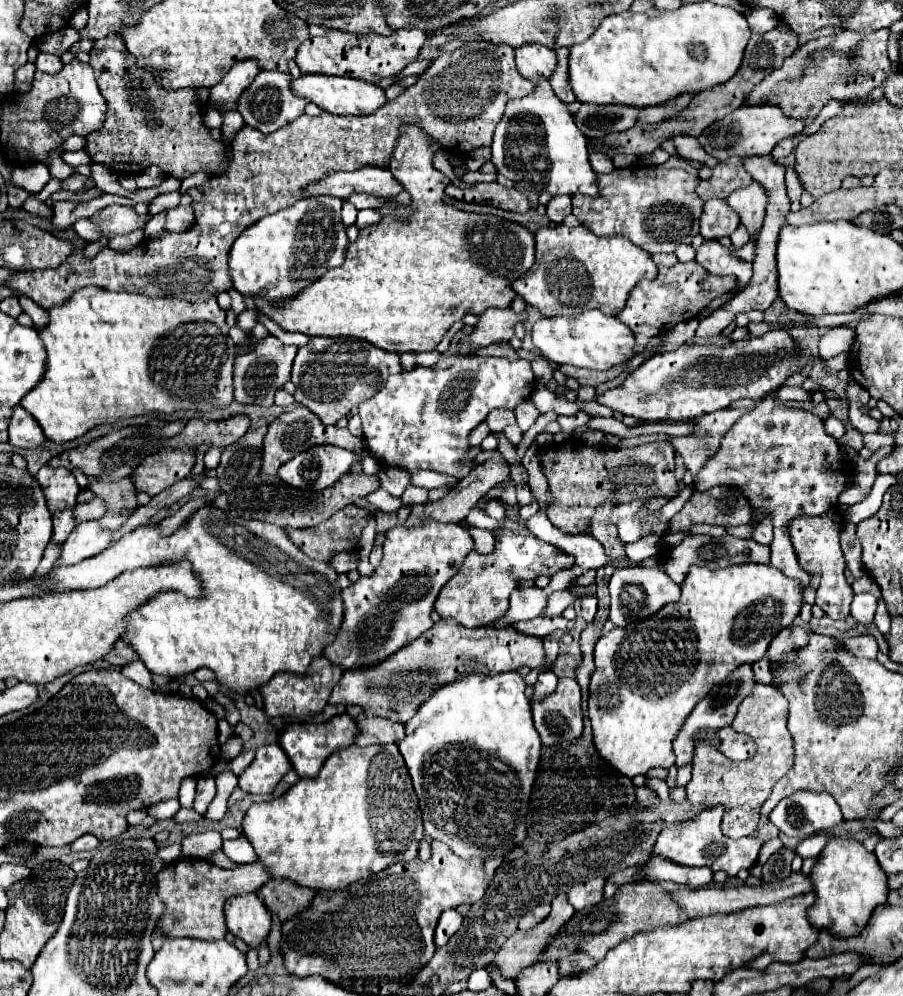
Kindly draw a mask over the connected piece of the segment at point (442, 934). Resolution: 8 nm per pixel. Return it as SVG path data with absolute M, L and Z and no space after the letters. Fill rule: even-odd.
M452 908L446 910L446 912L440 916L438 926L436 926L436 934L434 934L436 946L438 946L438 948L444 946L444 944L448 942L448 938L450 938L454 932L458 932L460 924L462 924L462 916L460 916L456 910L452 910Z

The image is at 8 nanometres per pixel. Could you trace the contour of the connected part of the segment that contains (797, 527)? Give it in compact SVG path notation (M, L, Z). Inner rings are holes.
M830 508L828 512L824 512L820 516L800 516L790 524L792 544L796 548L802 568L810 574L822 576L820 588L816 590L816 606L820 606L824 610L824 614L832 620L844 620L850 614L850 604L854 598L854 592L844 576L846 560L844 560L844 554L842 554L840 542L838 542L840 530L842 530L842 516L836 508Z

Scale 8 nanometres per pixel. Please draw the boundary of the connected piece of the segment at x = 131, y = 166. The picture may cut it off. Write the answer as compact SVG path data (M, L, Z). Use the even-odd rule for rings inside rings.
M106 36L98 40L90 52L90 64L94 68L100 92L108 102L104 126L88 134L86 138L86 152L90 154L94 164L104 164L116 174L128 176L136 176L148 166L158 166L166 176L174 176L180 180L196 172L206 172L208 176L222 176L228 170L226 146L212 140L210 130L204 126L202 108L196 104L196 90L162 90L148 70L136 68L136 62L132 60L132 54L126 50L126 44L124 40L120 40L120 36Z

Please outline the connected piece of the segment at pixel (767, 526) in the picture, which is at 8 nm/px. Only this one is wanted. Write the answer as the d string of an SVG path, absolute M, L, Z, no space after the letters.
M764 518L760 524L756 524L754 532L752 532L752 538L760 544L770 544L772 542L772 520Z

